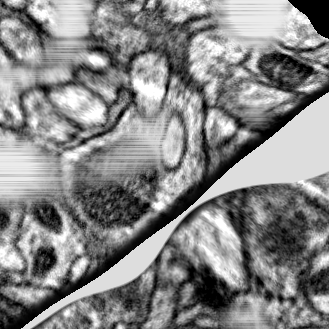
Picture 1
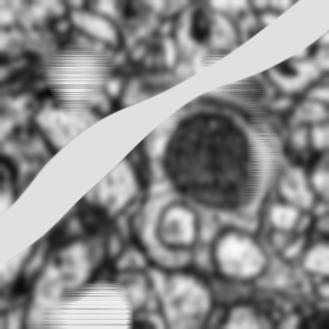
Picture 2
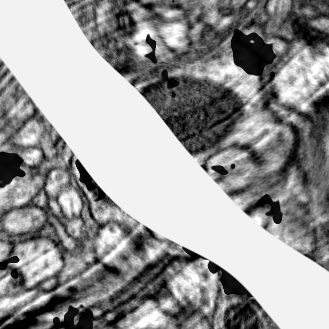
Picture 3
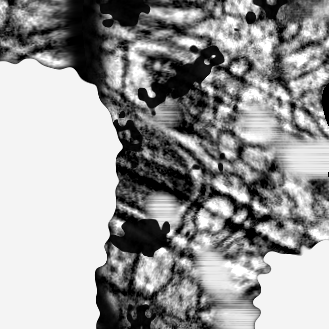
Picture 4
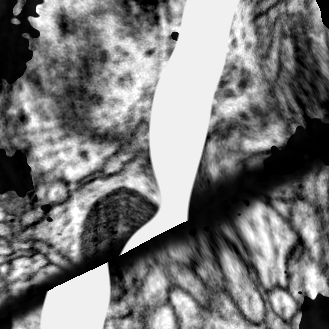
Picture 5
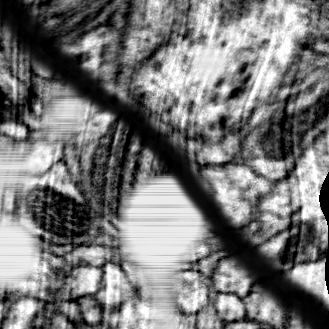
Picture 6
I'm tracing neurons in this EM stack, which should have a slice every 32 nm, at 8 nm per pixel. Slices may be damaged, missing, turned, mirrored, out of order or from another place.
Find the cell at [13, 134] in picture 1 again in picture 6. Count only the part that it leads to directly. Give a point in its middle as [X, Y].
[116, 289]

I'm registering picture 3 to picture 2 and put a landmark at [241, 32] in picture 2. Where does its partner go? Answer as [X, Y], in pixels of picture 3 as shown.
[94, 14]

